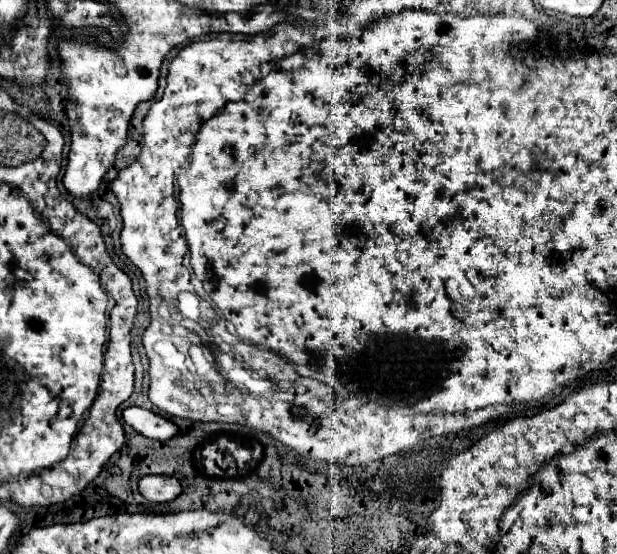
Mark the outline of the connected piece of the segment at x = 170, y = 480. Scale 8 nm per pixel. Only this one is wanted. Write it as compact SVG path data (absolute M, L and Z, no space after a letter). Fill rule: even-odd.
M143 476L139 480L139 492L151 502L171 502L175 500L183 488L175 476Z

